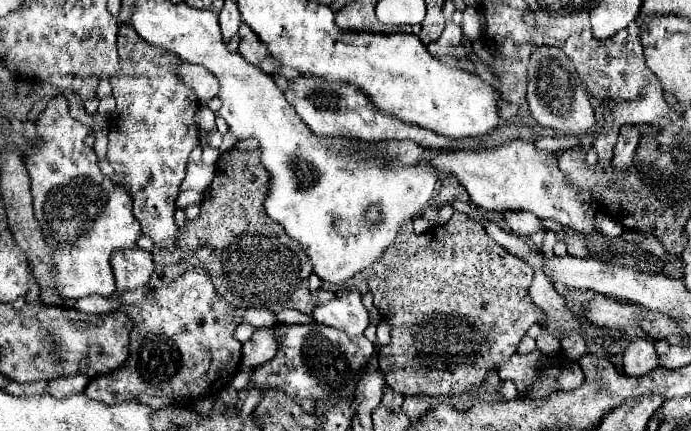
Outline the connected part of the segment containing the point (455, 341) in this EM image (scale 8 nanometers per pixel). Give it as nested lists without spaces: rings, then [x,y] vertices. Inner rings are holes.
[[[455,212],[447,224],[431,226],[423,234],[415,234],[411,220],[405,220],[395,244],[367,270],[365,280],[375,308],[391,326],[391,342],[379,350],[379,366],[387,384],[403,396],[453,396],[479,386],[489,370],[497,370],[517,352],[529,326],[541,320],[529,296],[532,280],[533,268],[491,240],[467,214]]]

